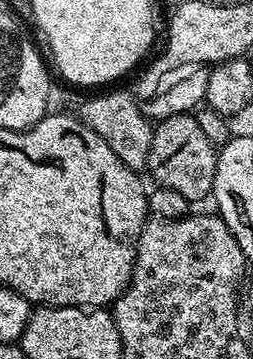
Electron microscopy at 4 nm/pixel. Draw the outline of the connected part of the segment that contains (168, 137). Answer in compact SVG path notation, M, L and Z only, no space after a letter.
M192 113L162 118L153 127L147 174L154 178L152 181L156 185L175 188L175 192L180 192L190 204L197 204L212 195L217 151L218 147L207 140Z

